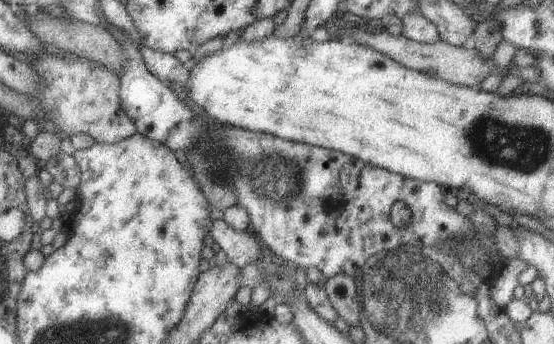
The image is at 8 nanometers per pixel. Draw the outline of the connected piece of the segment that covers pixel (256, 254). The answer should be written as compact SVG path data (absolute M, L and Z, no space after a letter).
M212 220L208 234L220 246L220 250L228 256L228 262L238 268L244 268L246 264L252 264L262 258L258 248L258 238L254 238L250 230L236 232L224 220Z

